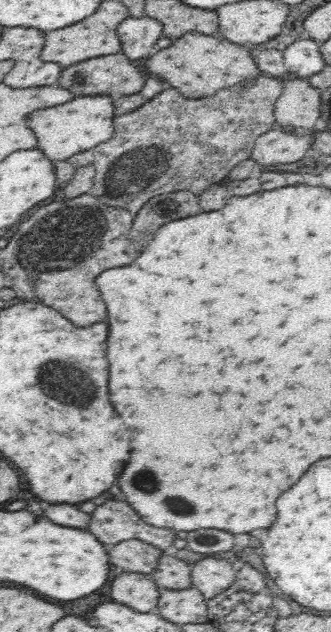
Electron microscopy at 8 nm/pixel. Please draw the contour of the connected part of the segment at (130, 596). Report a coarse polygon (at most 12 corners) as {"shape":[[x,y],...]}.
{"shape":[[122,572],[110,586],[114,602],[150,612],[158,586],[144,574]]}

